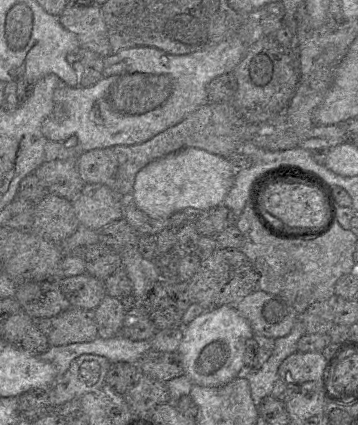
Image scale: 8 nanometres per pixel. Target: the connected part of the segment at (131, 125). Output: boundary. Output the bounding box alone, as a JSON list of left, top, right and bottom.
[41,33,247,152]

